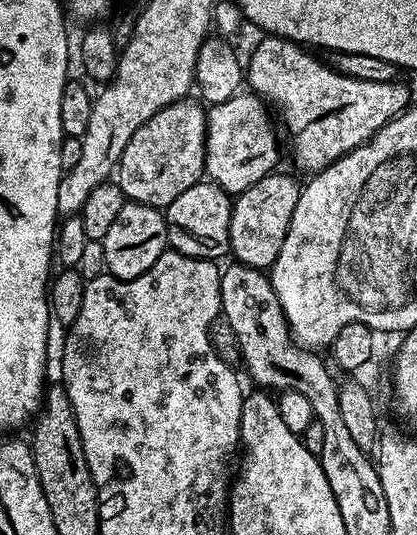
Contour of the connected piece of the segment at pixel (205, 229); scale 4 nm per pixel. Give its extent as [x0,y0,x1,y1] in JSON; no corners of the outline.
[164,180,233,260]

